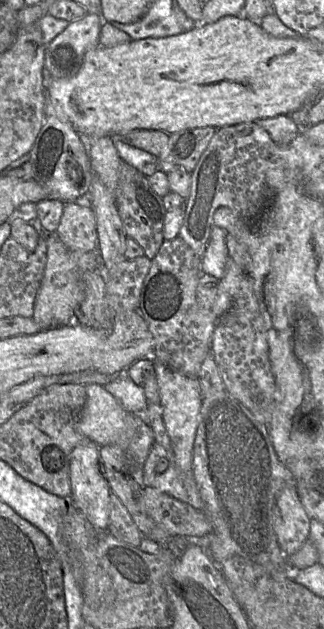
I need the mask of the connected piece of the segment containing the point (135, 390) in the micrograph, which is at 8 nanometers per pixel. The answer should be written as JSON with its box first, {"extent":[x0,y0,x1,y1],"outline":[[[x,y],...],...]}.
{"extent":[104,372,148,413],"outline":[[[119,372],[104,387],[129,412],[140,413],[147,409],[148,400],[143,387],[135,384],[124,372]]]}

